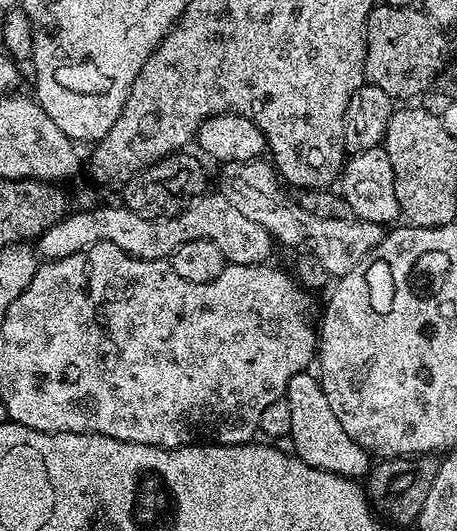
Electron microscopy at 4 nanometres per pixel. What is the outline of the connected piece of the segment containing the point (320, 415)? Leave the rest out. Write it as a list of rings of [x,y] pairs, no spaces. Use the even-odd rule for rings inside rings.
[[[310,370],[298,371],[287,386],[286,401],[289,405],[289,425],[293,454],[305,465],[313,465],[317,469],[325,469],[329,473],[343,475],[346,479],[362,480],[373,466],[373,456],[366,451],[345,429],[341,429],[341,421],[329,409],[329,397],[325,397],[323,385]]]

